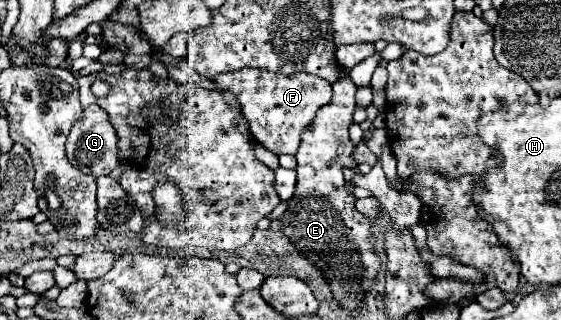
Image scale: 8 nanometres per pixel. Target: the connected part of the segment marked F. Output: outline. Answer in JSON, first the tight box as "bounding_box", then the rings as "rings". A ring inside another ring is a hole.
{"bounding_box":[215,69,331,155],"rings":[[[241,69],[217,75],[215,83],[217,89],[225,89],[237,97],[253,137],[275,155],[295,155],[303,129],[313,121],[315,113],[331,101],[331,83],[309,73],[293,73],[287,77],[263,69]]]}

